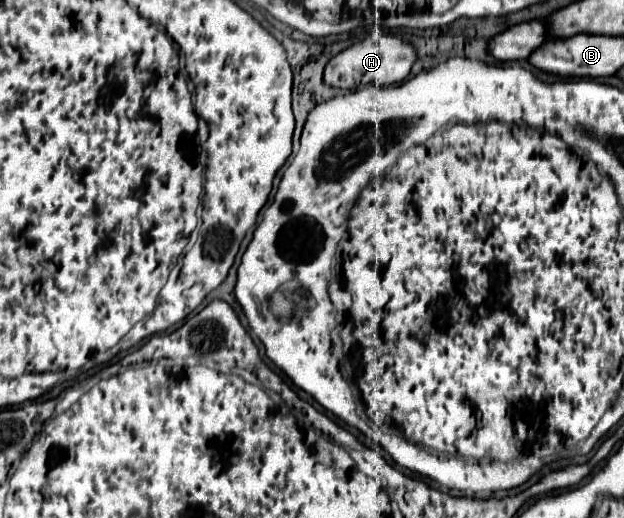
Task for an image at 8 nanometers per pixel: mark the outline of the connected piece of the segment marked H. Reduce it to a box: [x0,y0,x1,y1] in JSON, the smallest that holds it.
[324,33,416,89]

